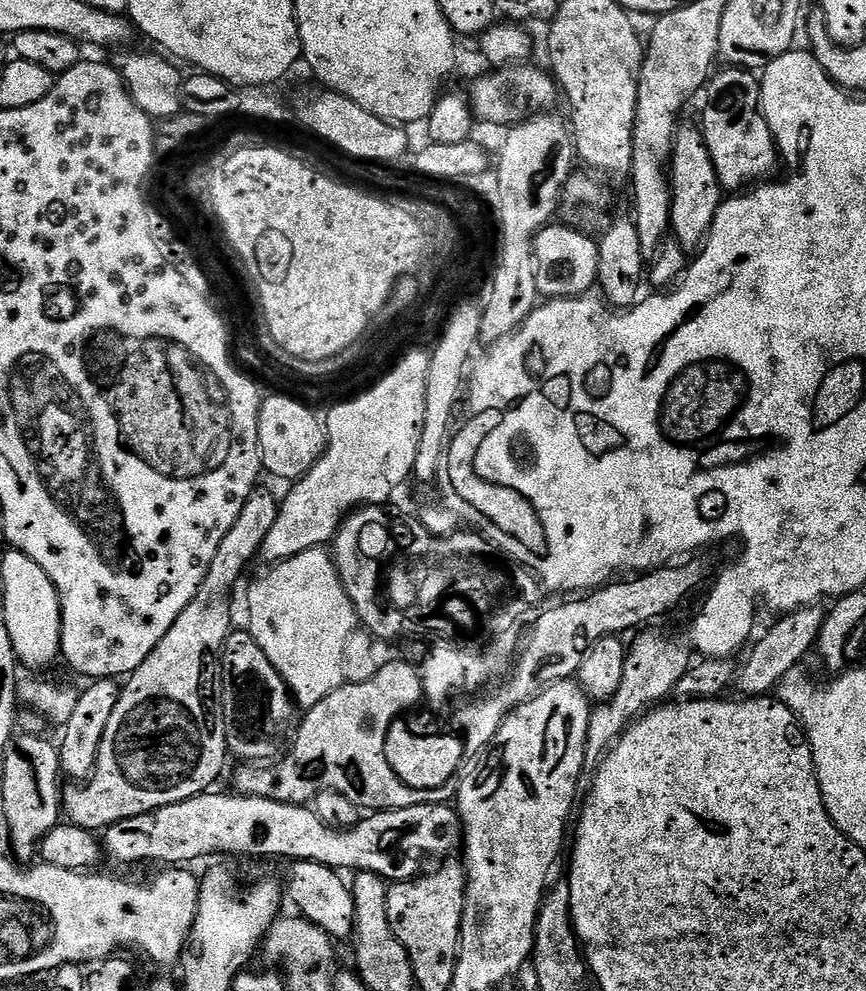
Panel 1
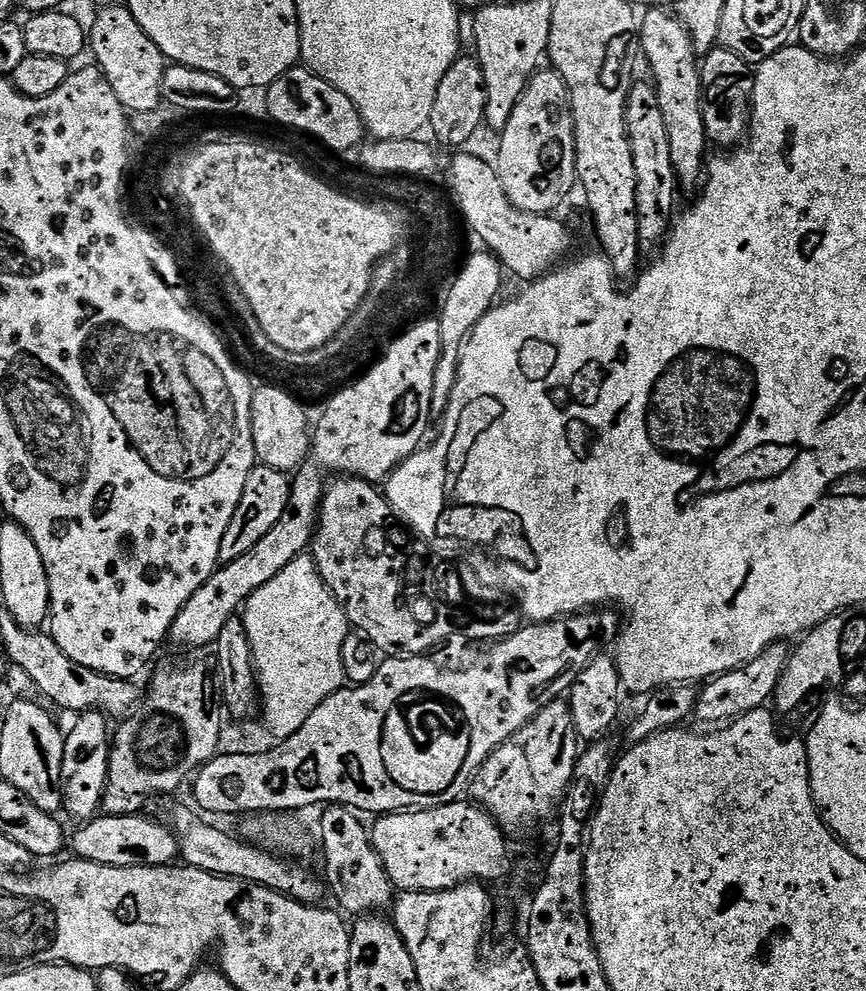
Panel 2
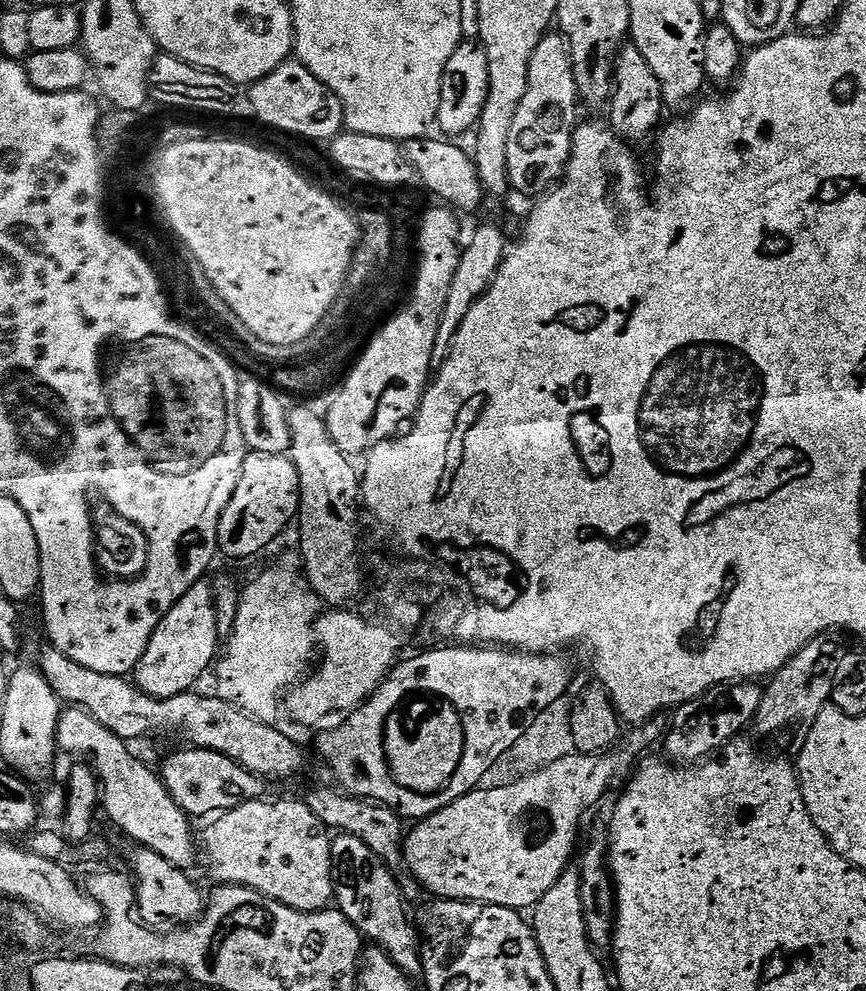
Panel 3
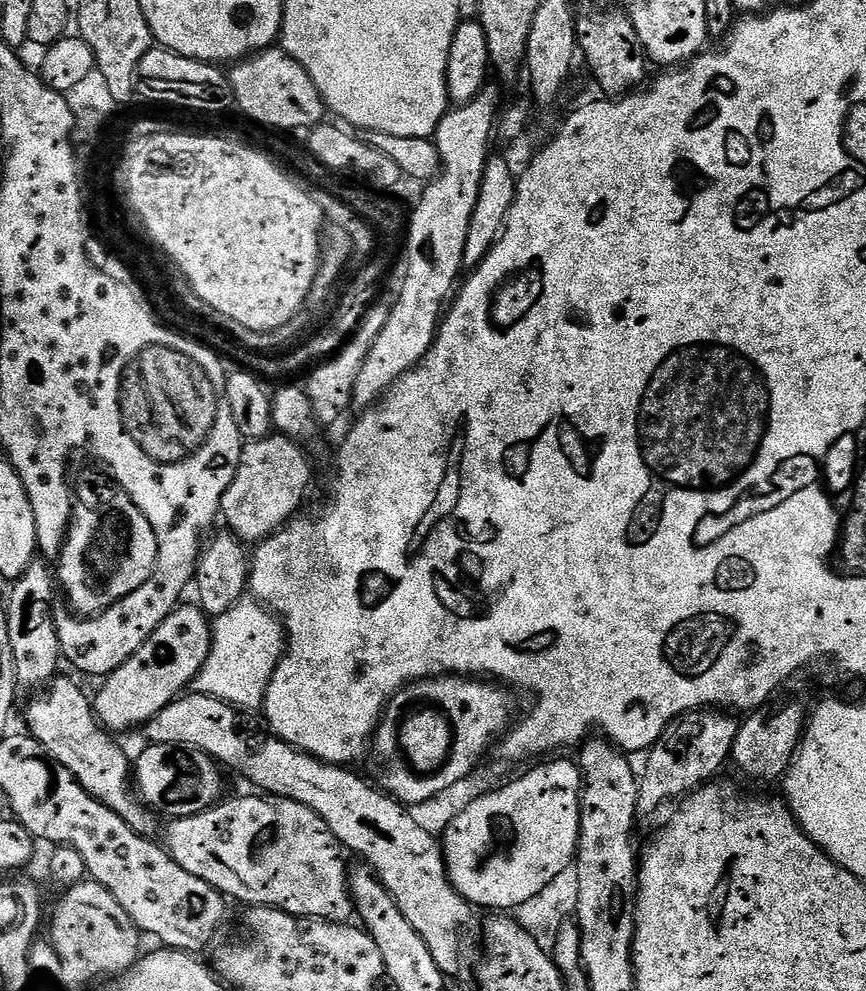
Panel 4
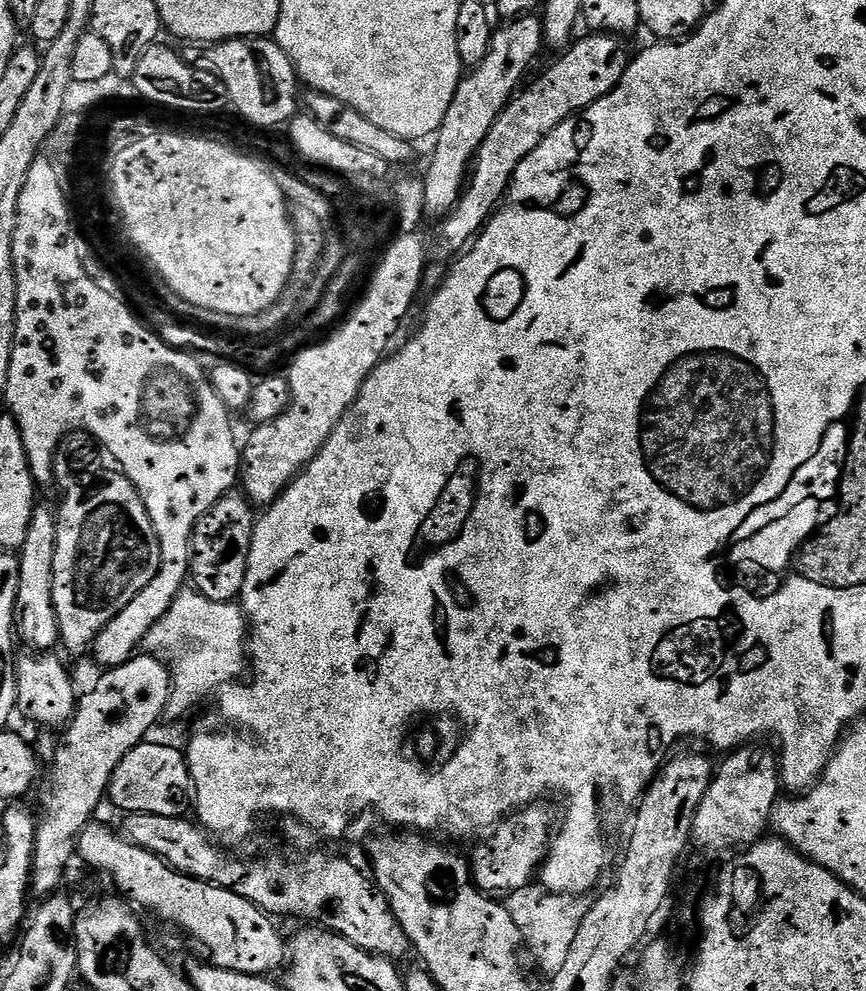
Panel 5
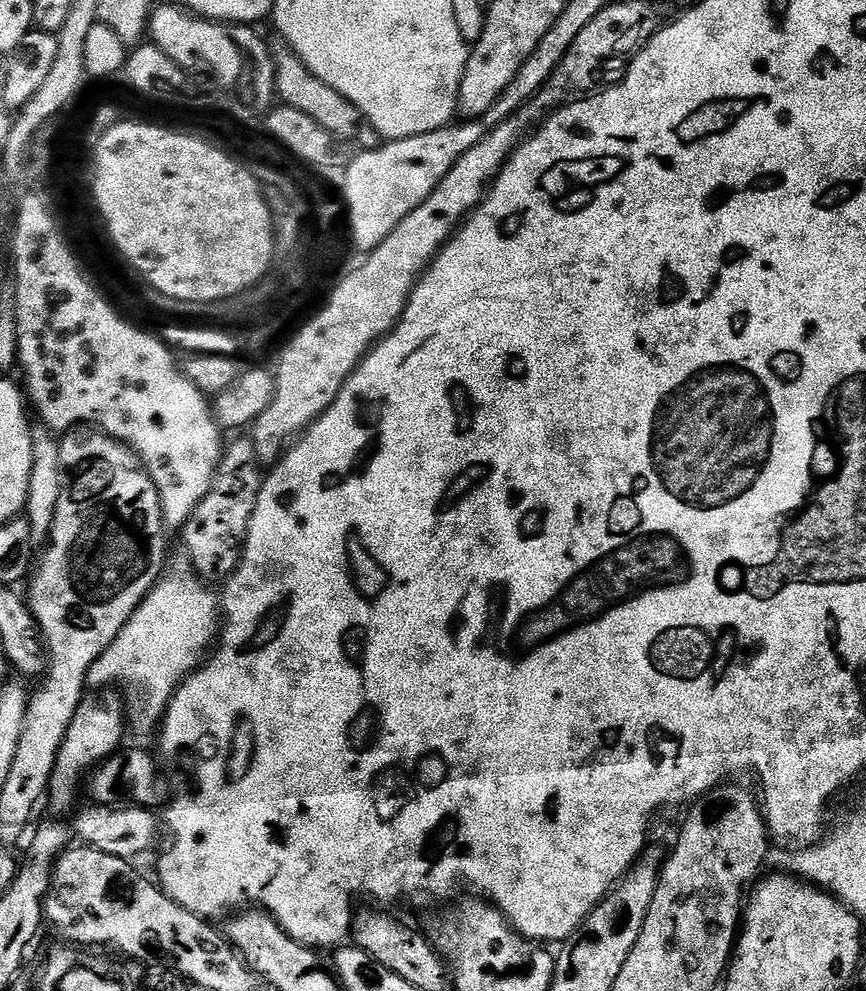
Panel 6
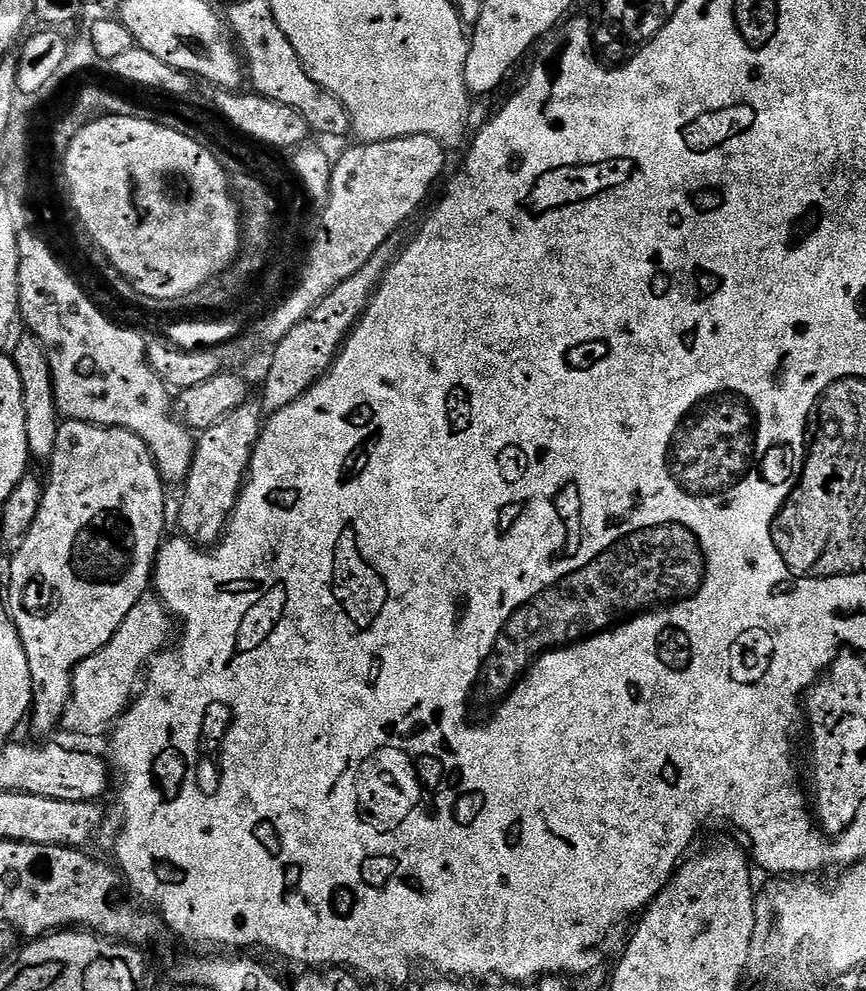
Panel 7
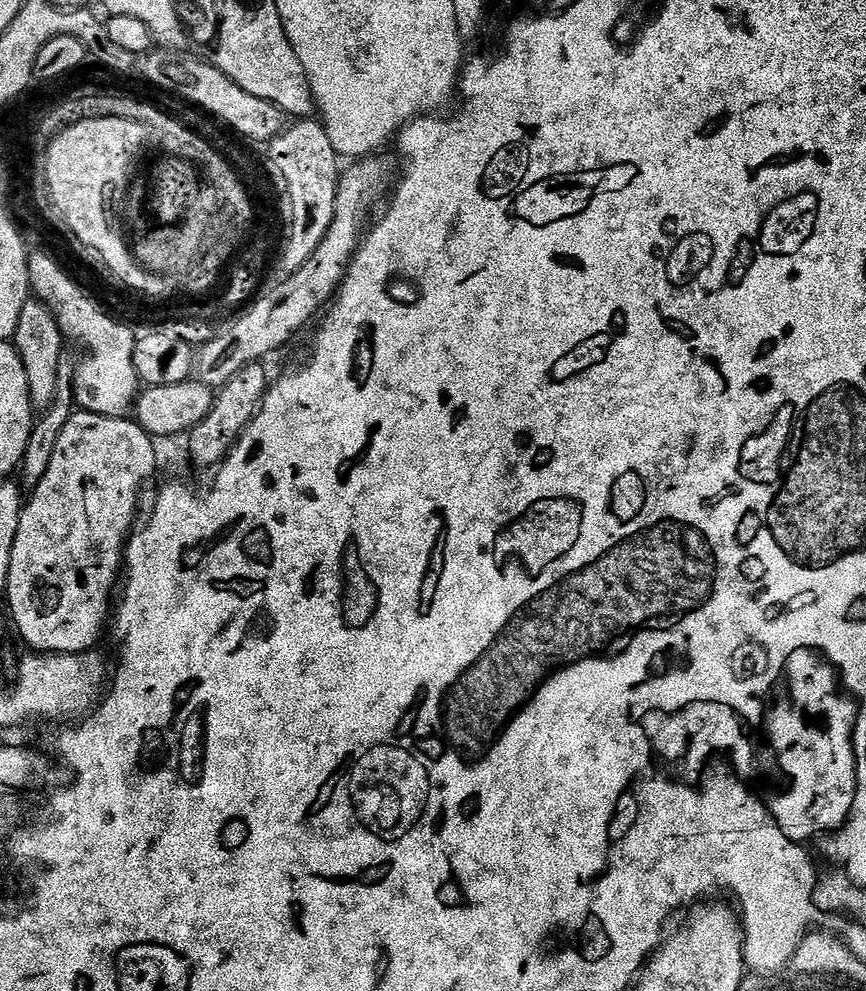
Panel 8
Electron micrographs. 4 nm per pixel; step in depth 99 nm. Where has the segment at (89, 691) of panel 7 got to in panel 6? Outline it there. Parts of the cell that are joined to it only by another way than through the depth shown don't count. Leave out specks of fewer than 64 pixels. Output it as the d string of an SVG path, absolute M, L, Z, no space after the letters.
M179 555L173 560L171 557L166 568L167 574L161 575L156 585L148 591L143 602L136 607L134 614L126 622L126 626L122 626L118 638L114 638L112 645L96 659L88 671L87 687L89 689L104 690L109 686L114 686L110 684L121 684L124 687L122 700L126 705L126 716L130 721L131 731L133 728L140 736L148 736L151 732L153 735L154 725L163 717L177 688L189 674L200 667L205 659L210 645L217 639L218 625L222 620L217 597L207 592L209 589L193 572L192 561L187 555Z

